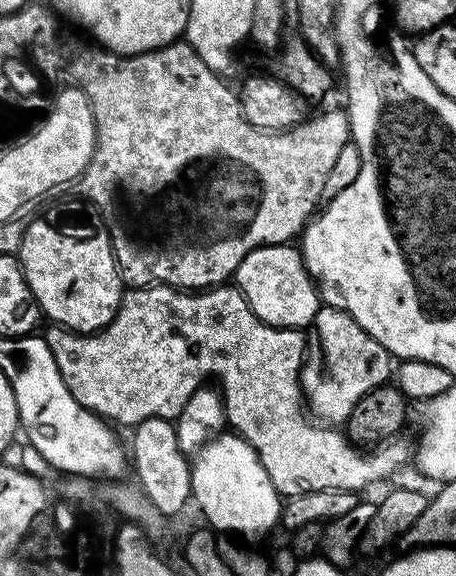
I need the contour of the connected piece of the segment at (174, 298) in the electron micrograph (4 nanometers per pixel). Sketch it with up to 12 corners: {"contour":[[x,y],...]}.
{"contour":[[232,285],[122,293],[96,334],[44,331],[109,424],[176,420],[221,377],[281,496],[361,492],[411,450],[311,420],[306,335]]}

